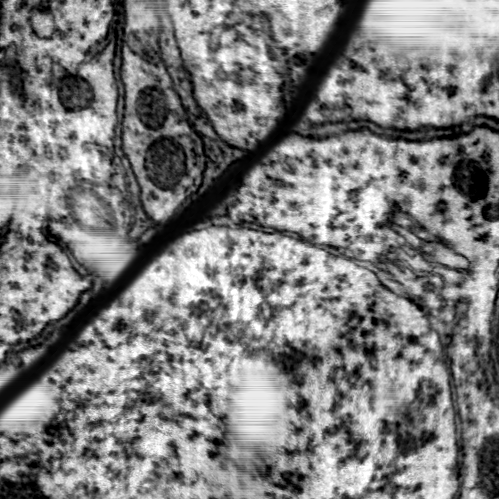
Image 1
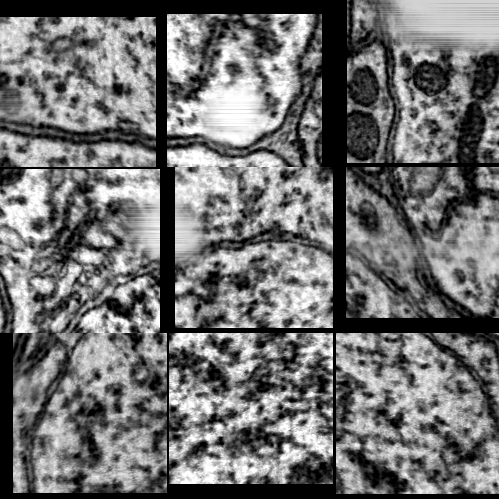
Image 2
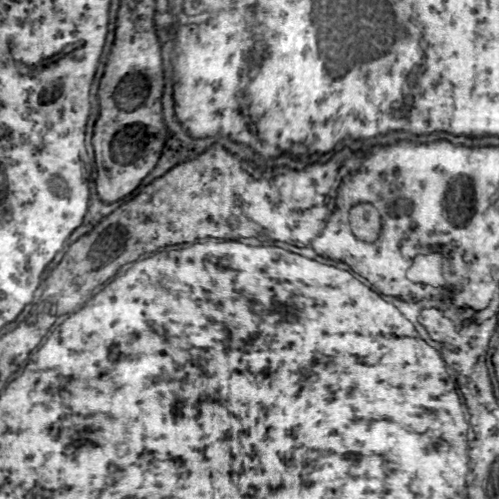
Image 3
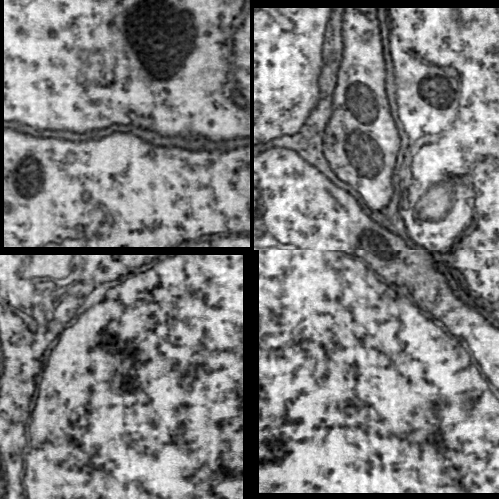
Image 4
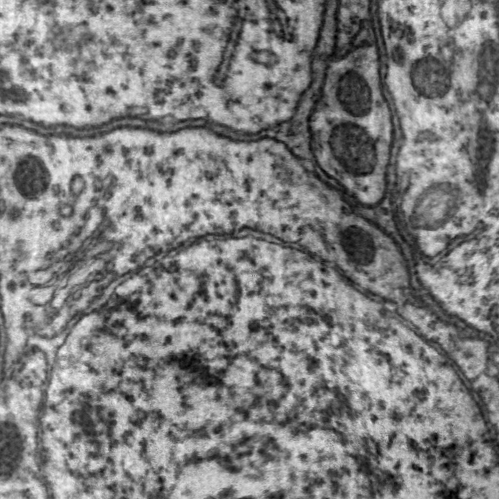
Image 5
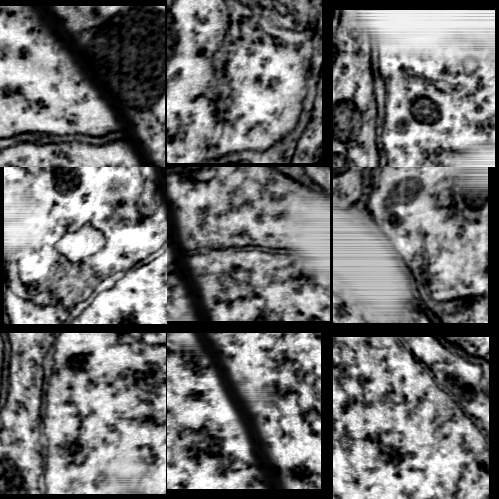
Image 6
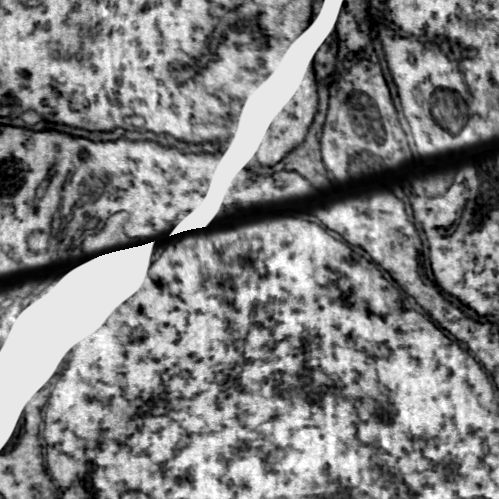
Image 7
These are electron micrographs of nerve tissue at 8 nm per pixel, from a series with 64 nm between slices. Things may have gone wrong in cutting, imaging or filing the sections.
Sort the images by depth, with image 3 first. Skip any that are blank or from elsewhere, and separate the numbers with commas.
3, 6, 4, 1, 5, 2, 7

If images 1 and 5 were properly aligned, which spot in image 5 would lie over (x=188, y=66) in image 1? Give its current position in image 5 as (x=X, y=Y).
(x=313, y=54)

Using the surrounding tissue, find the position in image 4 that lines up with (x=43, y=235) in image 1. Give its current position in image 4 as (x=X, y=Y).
(x=477, y=228)

